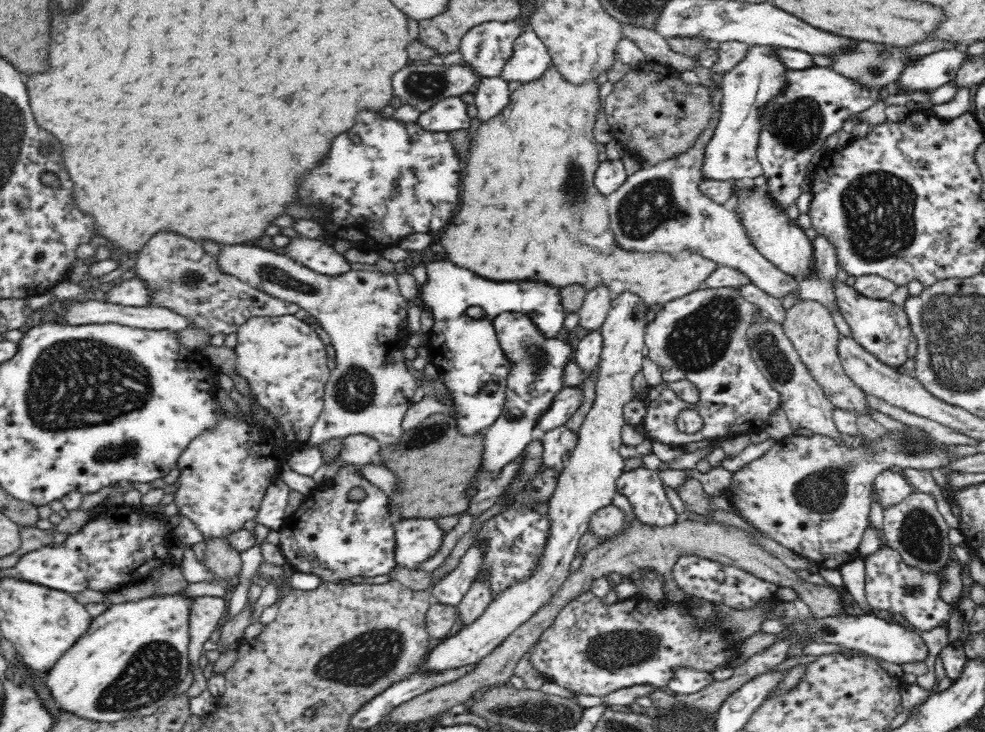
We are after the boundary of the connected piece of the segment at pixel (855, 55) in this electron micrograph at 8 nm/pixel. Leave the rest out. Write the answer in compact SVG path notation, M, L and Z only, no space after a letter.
M932 39L918 42L910 46L892 46L888 44L880 44L872 41L856 41L854 46L850 48L844 48L844 50L834 50L832 54L826 55L830 63L830 67L838 74L852 79L854 83L858 83L860 87L870 87L870 89L885 89L886 91L896 85L900 74L904 70L905 66L912 60L916 60L932 52L938 52L939 50L954 49L952 43L944 43L944 41L933 41Z

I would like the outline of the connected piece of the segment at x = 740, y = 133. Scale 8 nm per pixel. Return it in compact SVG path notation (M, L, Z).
M760 45L749 47L746 58L723 76L721 113L716 132L704 156L706 179L735 182L742 178L755 179L763 175L764 170L757 156L762 128L760 108L772 101L776 92L780 92L780 88L784 86L784 72L788 69L774 55L774 50L777 49Z

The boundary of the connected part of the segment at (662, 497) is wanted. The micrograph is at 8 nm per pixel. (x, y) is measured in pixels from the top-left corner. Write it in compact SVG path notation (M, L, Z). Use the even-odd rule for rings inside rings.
M640 466L624 471L616 481L616 492L626 496L635 518L648 526L675 525L683 516L674 511L664 491L665 484L656 470Z

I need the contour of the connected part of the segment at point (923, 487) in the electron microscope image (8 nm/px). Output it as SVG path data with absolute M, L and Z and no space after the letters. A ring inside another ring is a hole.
M903 468L902 473L920 492L930 494L934 498L938 511L942 514L949 527L959 528L960 522L958 515L952 514L950 511L951 505L945 499L942 489L937 486L936 481L929 471L916 470L916 468Z

